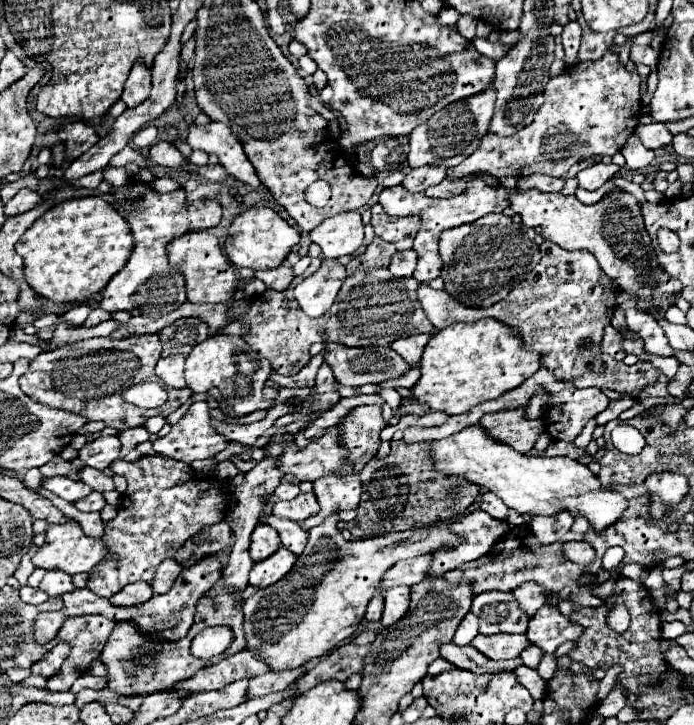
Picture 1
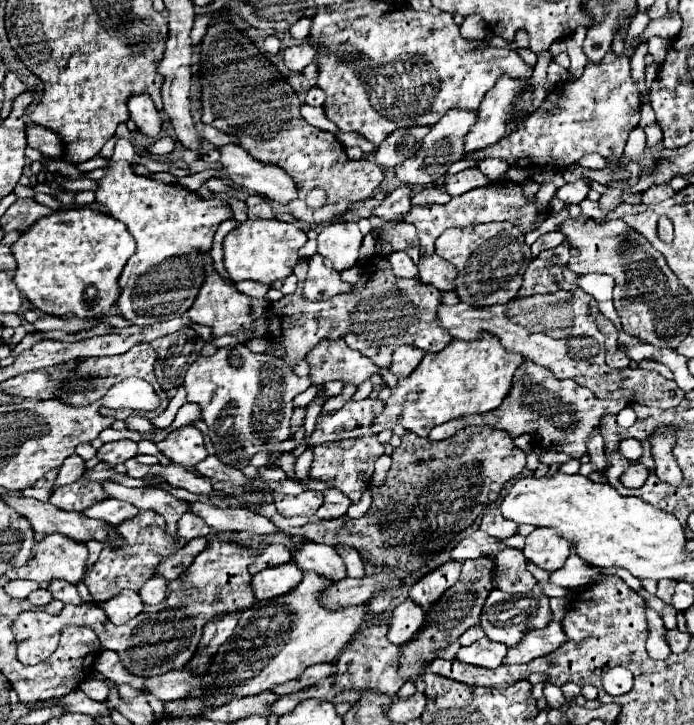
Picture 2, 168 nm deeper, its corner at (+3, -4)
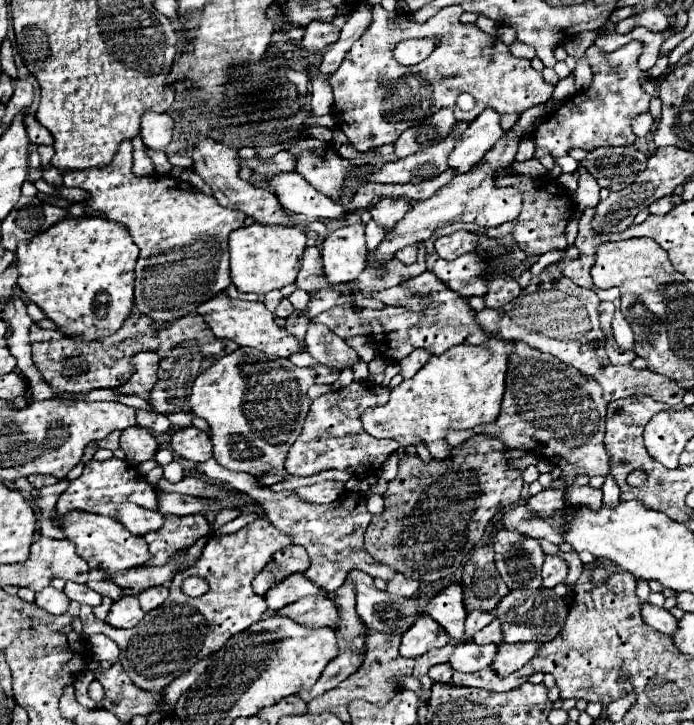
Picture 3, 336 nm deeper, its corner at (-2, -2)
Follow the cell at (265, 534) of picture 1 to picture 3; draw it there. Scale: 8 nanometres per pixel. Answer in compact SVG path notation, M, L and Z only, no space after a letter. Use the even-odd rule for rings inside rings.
M289 545L279 549L275 555L271 555L267 567L253 579L253 587L257 595L263 595L279 581L287 579L287 575L293 573L305 573L309 567L309 555L299 545Z

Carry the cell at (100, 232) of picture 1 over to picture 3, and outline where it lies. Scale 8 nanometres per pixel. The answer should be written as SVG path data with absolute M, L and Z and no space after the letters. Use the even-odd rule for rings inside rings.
M67 217L45 233L19 243L15 255L19 261L19 287L27 299L33 301L45 313L45 317L63 331L63 335L81 337L83 341L103 339L107 335L113 335L131 315L133 269L139 257L139 247L133 243L129 231L123 225L103 217Z

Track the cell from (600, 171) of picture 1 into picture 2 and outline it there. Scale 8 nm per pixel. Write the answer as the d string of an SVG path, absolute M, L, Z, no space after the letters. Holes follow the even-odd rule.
M578 179L574 183L566 183L564 187L560 187L556 191L556 197L570 205L570 203L580 203L582 199L586 199L588 191L590 191L590 183L586 179Z

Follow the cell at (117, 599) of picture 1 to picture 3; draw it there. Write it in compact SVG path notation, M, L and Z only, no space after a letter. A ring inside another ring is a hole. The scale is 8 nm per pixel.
M127 595L111 605L111 611L109 611L105 623L109 623L111 627L117 627L117 629L131 629L143 617L145 617L145 613L139 607L139 599L135 595Z

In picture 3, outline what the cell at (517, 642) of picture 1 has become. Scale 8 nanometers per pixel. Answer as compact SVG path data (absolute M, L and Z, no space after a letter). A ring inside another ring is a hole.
M463 643L457 645L449 657L449 665L455 671L461 673L473 673L481 671L491 665L491 659L495 657L497 645L477 645L477 643Z

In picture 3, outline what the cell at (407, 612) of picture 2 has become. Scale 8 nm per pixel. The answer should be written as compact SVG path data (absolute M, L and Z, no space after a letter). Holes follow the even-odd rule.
M419 615L415 625L403 635L399 651L403 657L415 659L431 649L445 647L449 641L451 637L447 635L447 631L443 631L443 627L439 627L439 623L435 623L435 619L431 619L429 615Z

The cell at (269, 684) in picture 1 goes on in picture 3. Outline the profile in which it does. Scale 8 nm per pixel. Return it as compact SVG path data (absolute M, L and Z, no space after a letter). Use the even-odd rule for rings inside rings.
M345 581L337 591L327 593L327 597L329 597L329 599L335 599L335 605L339 607L339 623L335 625L335 631L337 631L337 635L339 635L339 639L337 639L339 655L323 669L323 675L319 677L319 681L317 681L311 689L303 689L303 691L297 693L297 695L299 695L303 701L307 701L307 703L309 703L311 699L315 699L315 697L319 697L319 695L323 695L323 693L335 689L343 679L347 679L349 675L353 675L353 673L359 669L359 663L363 661L363 639L367 637L367 631L369 631L369 629L365 627L365 623L359 619L357 611L355 611L355 585L353 585L351 581Z

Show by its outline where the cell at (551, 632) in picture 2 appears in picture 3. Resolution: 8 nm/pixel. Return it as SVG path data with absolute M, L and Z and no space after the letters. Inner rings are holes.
M503 643L499 645L499 651L495 655L495 659L491 661L491 669L501 675L507 677L511 673L515 673L517 669L521 669L539 649L539 643Z

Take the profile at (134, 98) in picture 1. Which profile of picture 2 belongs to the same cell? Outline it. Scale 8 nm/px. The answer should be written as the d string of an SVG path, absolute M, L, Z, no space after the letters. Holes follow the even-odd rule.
M140 93L140 95L132 95L128 99L128 111L130 111L130 119L136 123L136 127L148 135L148 137L156 137L160 133L160 125L162 125L162 115L156 111L154 101L148 93Z

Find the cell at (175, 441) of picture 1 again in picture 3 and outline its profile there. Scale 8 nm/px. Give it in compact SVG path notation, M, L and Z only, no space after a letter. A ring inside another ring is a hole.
M181 427L171 437L171 449L189 461L207 461L213 457L213 443L205 431L197 427Z

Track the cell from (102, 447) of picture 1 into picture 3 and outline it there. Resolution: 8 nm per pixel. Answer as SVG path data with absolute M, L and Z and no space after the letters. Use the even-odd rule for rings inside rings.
M133 425L121 433L121 449L127 451L127 461L143 463L155 457L155 453L159 451L159 443L155 441L151 431Z

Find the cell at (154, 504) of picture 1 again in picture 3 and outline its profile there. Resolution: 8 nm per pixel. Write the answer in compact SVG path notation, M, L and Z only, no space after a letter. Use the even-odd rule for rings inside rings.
M201 513L187 515L187 517L167 515L161 531L147 533L143 537L147 541L147 545L151 549L151 557L153 557L149 565L167 563L167 559L171 559L171 555L175 555L179 551L187 551L187 547L191 547L191 543L201 539L209 529L211 529L209 521Z

